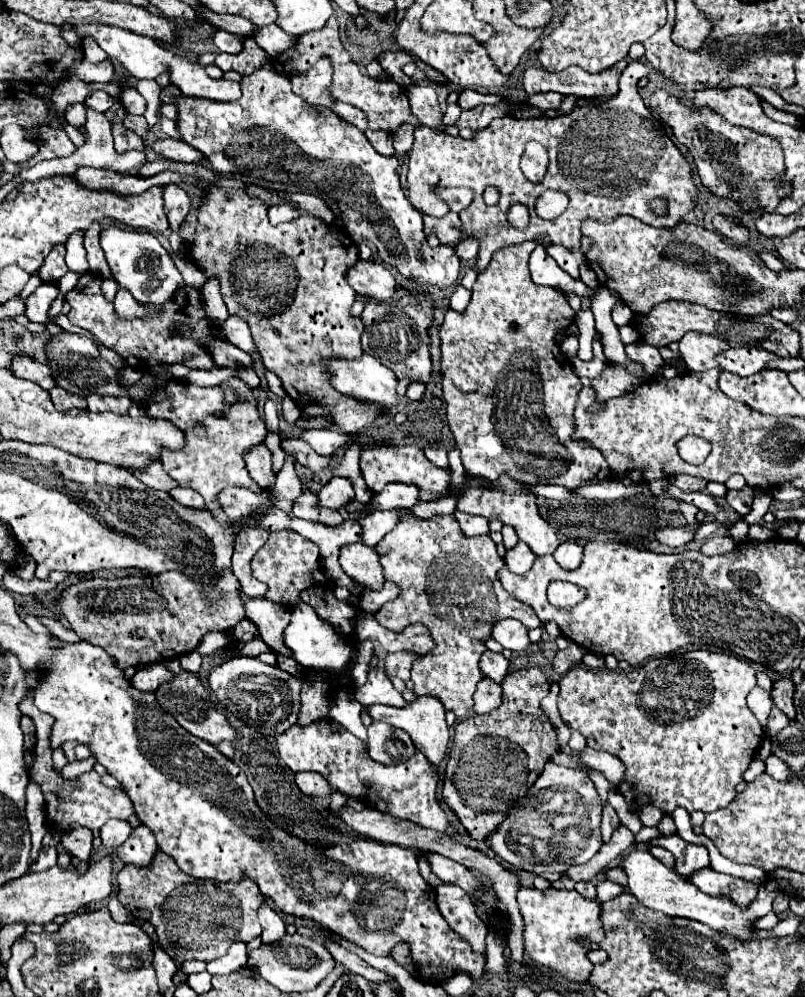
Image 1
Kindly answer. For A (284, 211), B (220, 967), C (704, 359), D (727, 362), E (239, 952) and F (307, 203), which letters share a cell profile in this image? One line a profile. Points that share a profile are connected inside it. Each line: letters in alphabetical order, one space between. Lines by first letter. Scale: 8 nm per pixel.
A
B E
C
D
F

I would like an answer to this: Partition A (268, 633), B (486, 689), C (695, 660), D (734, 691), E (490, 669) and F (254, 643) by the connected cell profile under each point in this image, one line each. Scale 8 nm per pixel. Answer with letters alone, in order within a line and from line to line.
A
B
C D
E
F

